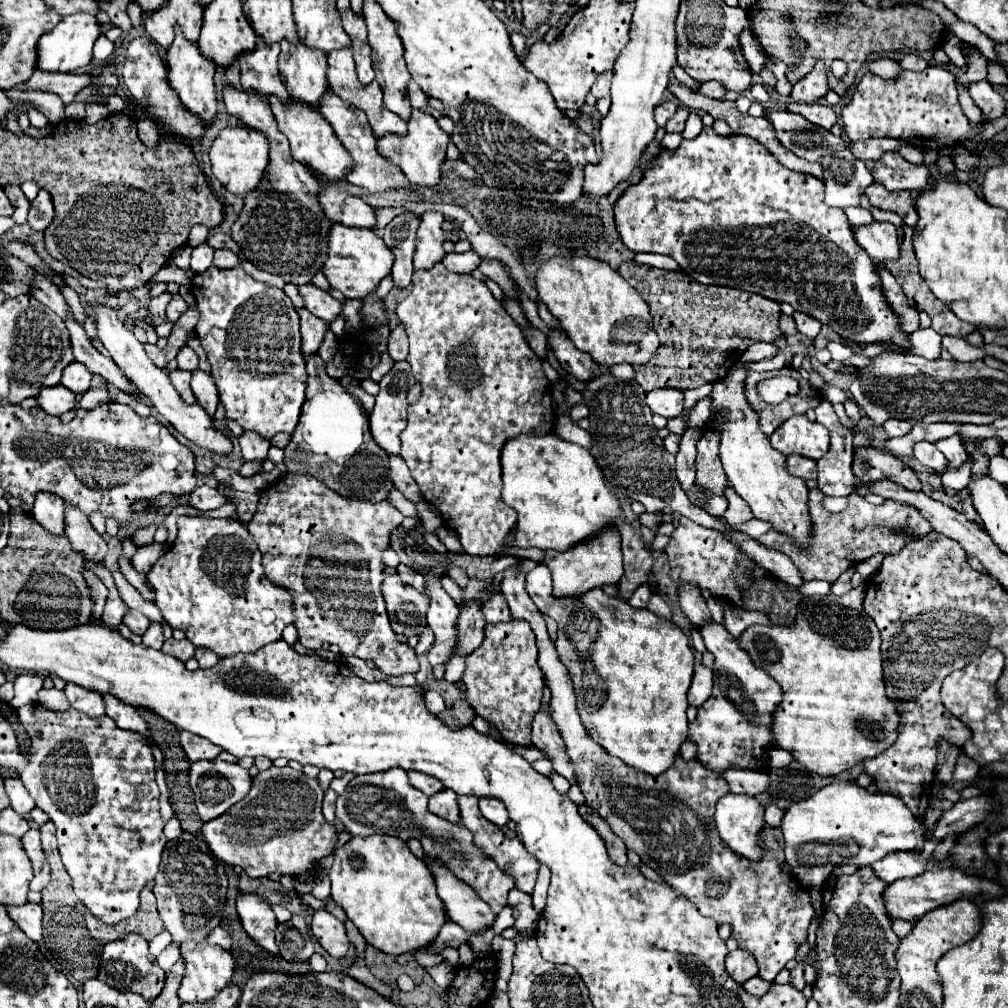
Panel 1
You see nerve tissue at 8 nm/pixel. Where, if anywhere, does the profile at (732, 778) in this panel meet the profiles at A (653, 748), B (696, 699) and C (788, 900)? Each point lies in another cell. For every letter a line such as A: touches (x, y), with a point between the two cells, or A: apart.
A: apart
B: apart
C: touches (726, 782)

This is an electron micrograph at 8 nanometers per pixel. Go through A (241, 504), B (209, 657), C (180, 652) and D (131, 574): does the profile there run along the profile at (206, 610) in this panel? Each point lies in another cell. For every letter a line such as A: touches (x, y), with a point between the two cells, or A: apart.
A: touches (240, 521)
B: touches (209, 649)
C: touches (191, 642)
D: touches (150, 587)

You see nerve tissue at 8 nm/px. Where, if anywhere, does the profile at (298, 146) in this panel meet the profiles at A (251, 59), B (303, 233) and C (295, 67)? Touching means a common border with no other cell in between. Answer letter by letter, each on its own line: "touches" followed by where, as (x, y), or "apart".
A: touches (278, 99)
B: touches (282, 133)
C: touches (303, 103)

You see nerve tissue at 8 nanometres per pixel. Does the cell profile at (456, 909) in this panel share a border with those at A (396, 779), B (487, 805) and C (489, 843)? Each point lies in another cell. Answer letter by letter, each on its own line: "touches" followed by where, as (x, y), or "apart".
A: touches (465, 883)
B: apart
C: apart

